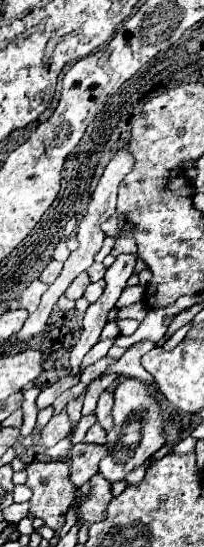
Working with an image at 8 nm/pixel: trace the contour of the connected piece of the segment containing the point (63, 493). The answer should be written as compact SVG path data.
M33 461L27 465L27 487L33 491L29 513L59 531L65 513L77 497L77 487L69 481L67 461Z

